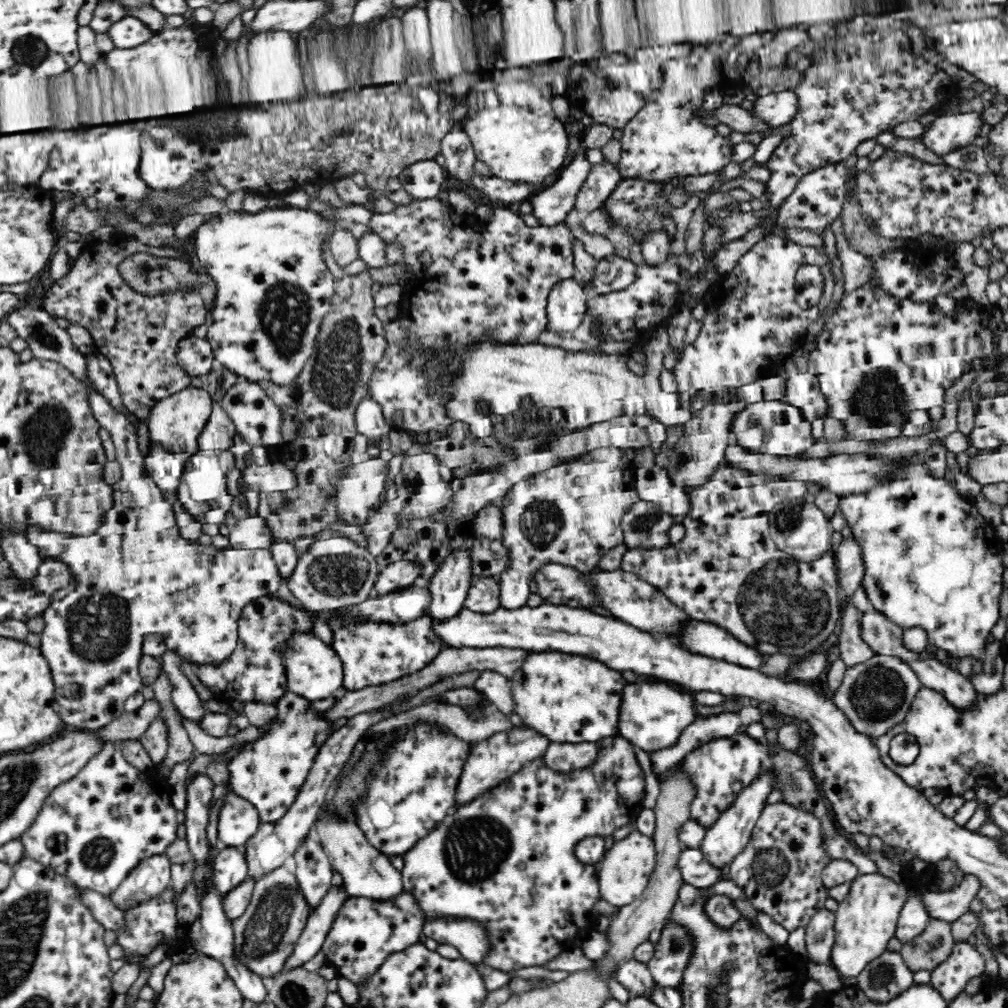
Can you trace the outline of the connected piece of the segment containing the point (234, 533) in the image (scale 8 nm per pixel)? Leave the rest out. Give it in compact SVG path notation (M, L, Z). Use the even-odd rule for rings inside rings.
M258 515L247 516L229 528L226 536L227 545L231 548L270 549L274 535L266 521Z

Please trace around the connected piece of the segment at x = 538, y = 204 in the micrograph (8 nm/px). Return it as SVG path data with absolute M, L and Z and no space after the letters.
M581 146L573 153L574 158L559 172L559 178L531 199L533 216L540 225L561 225L575 206L579 188L586 180L593 165L586 157L588 148Z

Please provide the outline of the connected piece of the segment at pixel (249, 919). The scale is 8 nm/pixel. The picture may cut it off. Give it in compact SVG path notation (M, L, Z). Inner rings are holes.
M288 857L282 866L256 880L246 912L233 921L235 957L268 982L283 970L311 912L295 875L294 859Z

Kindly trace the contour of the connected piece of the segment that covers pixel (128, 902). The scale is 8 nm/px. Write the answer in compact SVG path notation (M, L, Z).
M152 854L133 869L119 887L109 894L114 906L121 911L146 907L151 900L170 893L170 859L166 855Z

